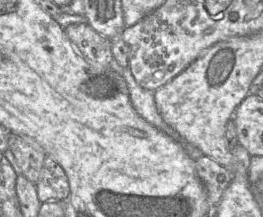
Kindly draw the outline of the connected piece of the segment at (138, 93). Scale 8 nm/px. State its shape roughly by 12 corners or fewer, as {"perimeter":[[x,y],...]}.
{"perimeter":[[129,67],[112,69],[125,79],[138,115],[183,147],[186,141],[164,122],[155,91],[139,86]]}

